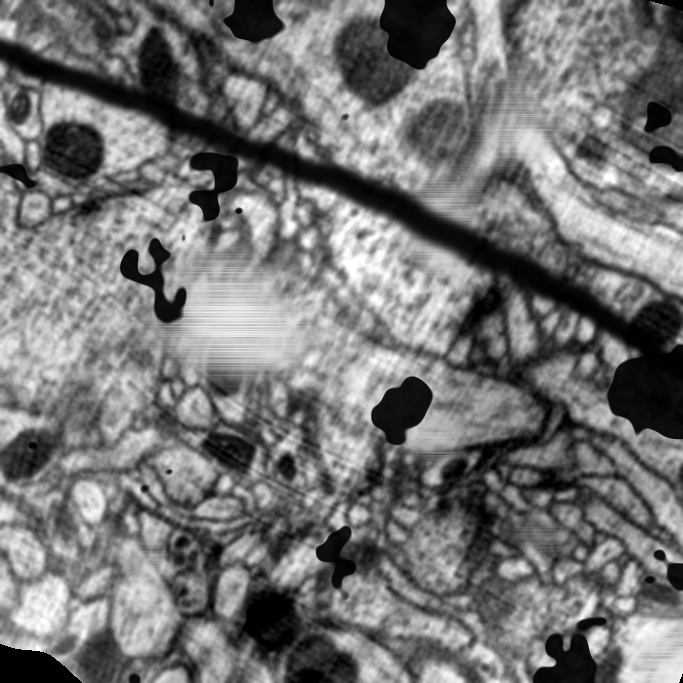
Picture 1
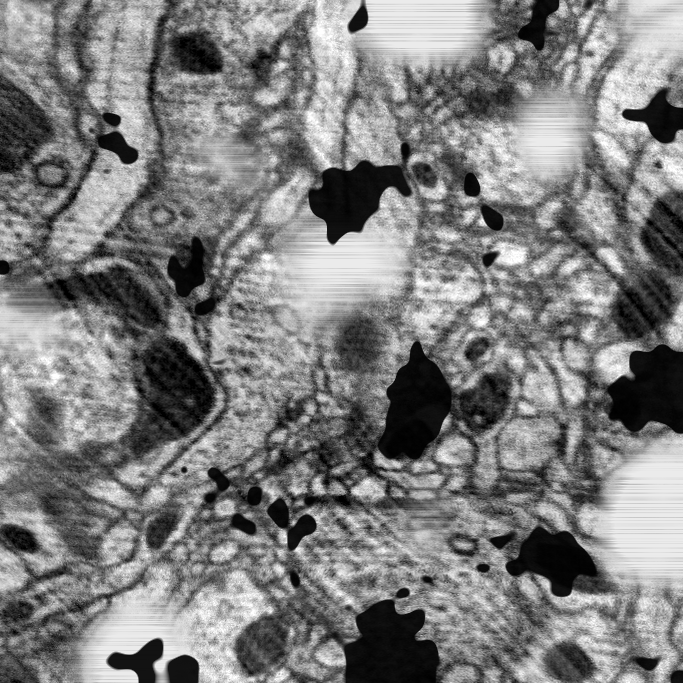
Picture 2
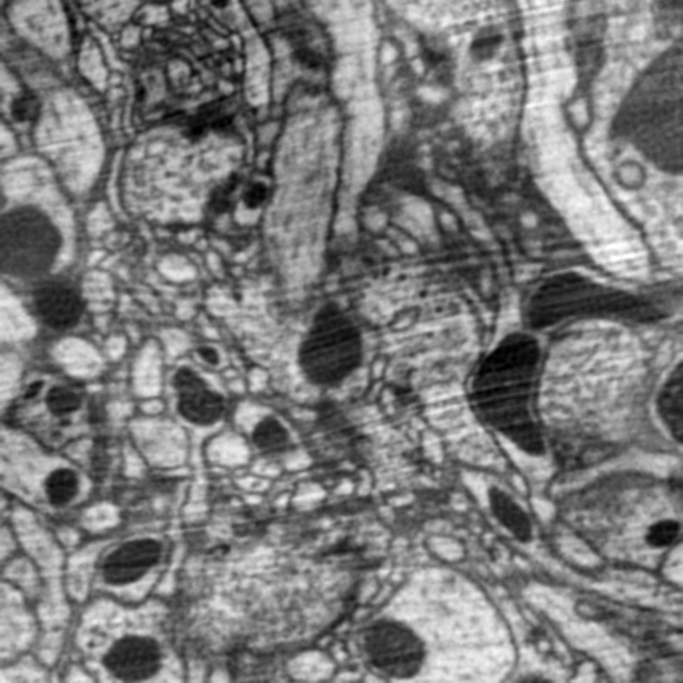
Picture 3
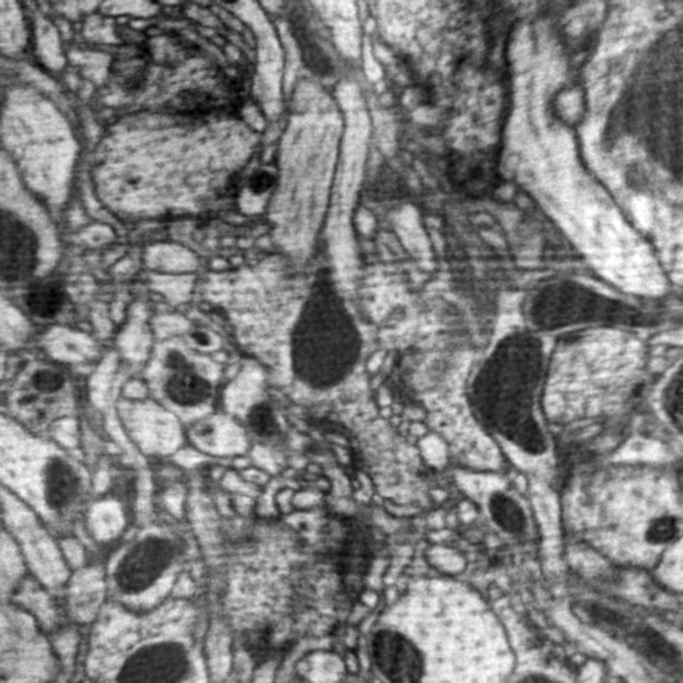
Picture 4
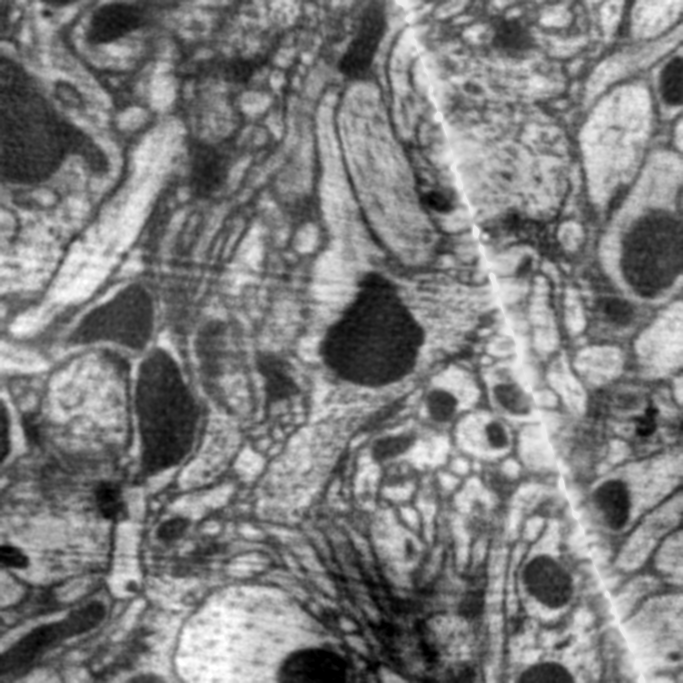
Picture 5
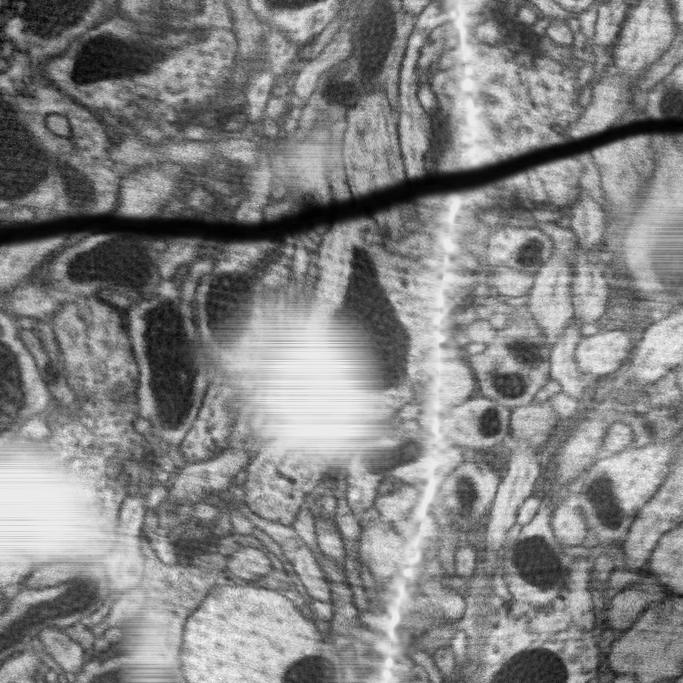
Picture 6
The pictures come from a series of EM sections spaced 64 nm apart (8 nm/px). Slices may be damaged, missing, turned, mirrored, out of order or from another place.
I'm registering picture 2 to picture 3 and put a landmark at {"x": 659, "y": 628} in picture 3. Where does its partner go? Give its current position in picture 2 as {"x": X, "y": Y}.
{"x": 50, "y": 633}

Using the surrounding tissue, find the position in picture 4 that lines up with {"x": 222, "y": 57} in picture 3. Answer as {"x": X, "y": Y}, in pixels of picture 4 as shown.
{"x": 231, "y": 47}

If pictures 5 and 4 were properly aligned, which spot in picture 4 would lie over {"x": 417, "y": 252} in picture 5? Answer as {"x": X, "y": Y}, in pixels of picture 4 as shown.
{"x": 293, "y": 234}

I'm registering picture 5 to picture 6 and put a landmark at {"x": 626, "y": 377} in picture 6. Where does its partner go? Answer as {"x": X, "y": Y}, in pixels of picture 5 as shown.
{"x": 627, "y": 396}

